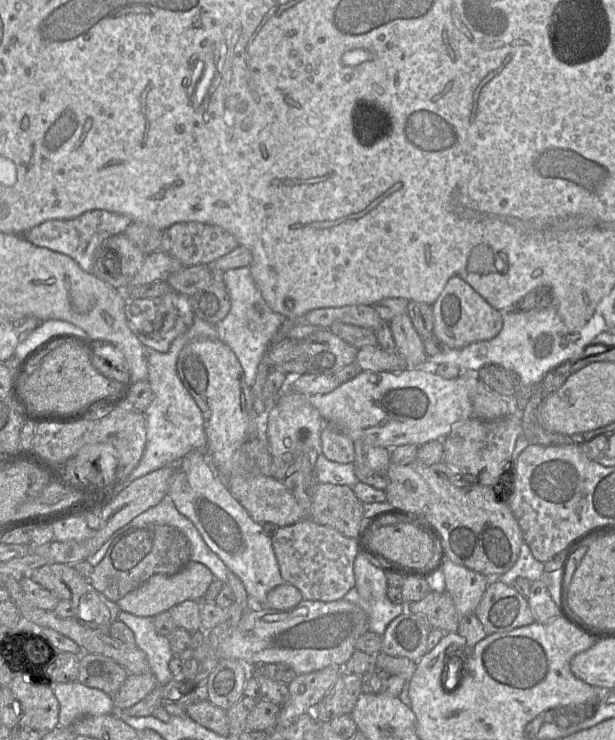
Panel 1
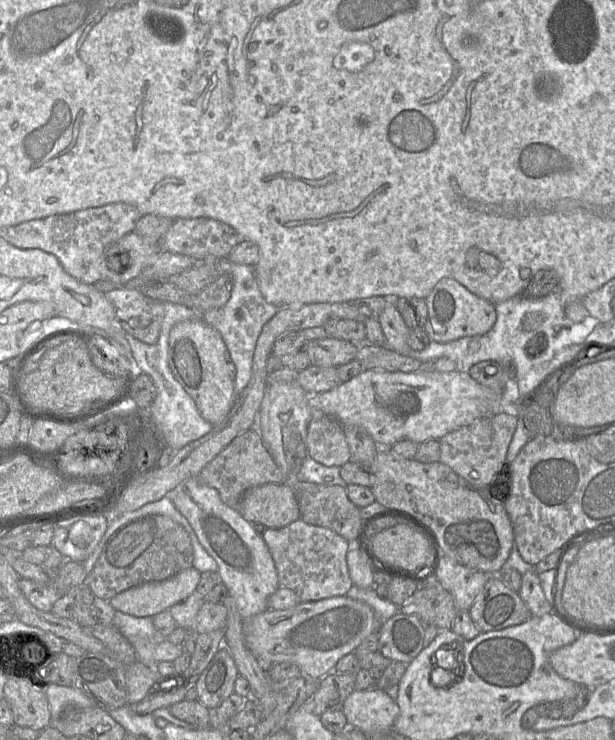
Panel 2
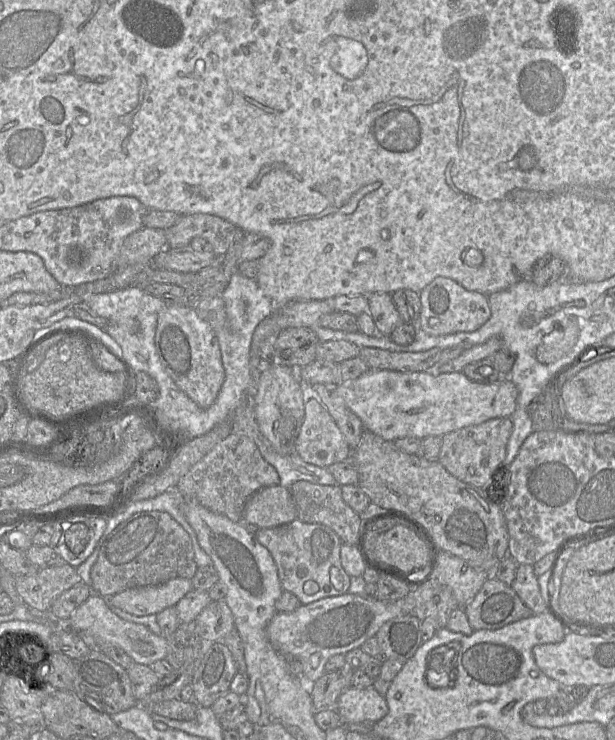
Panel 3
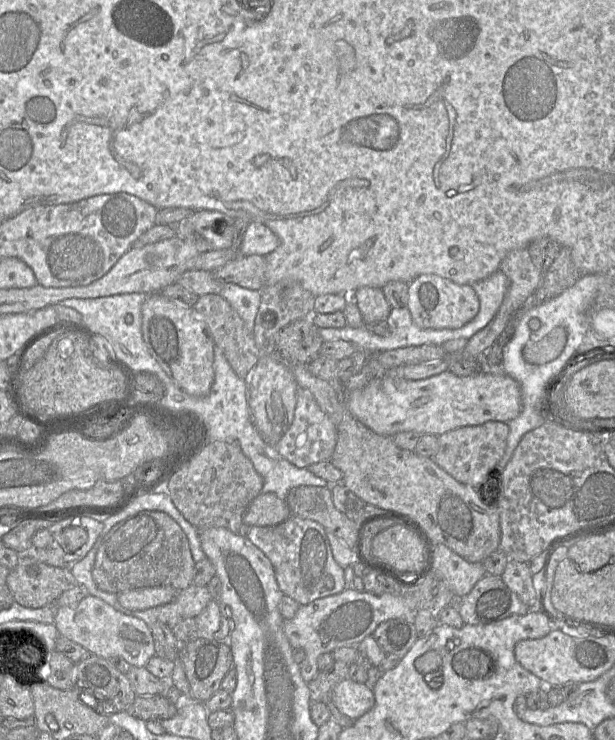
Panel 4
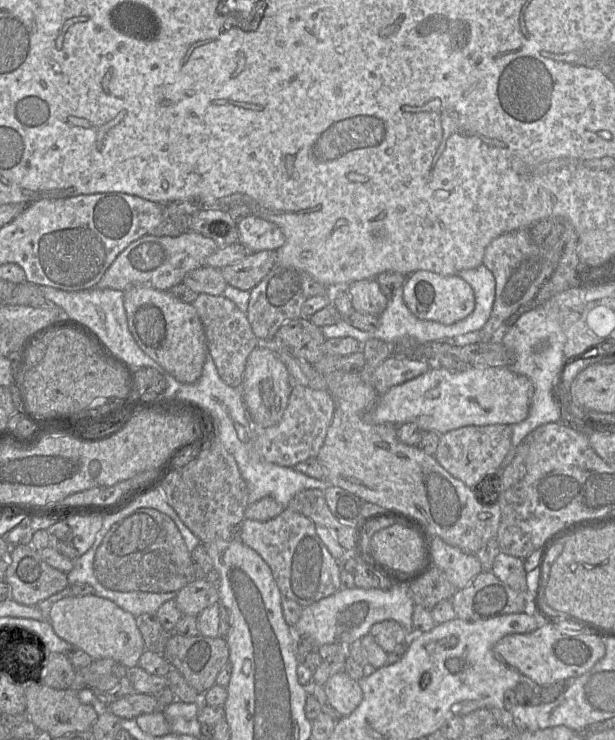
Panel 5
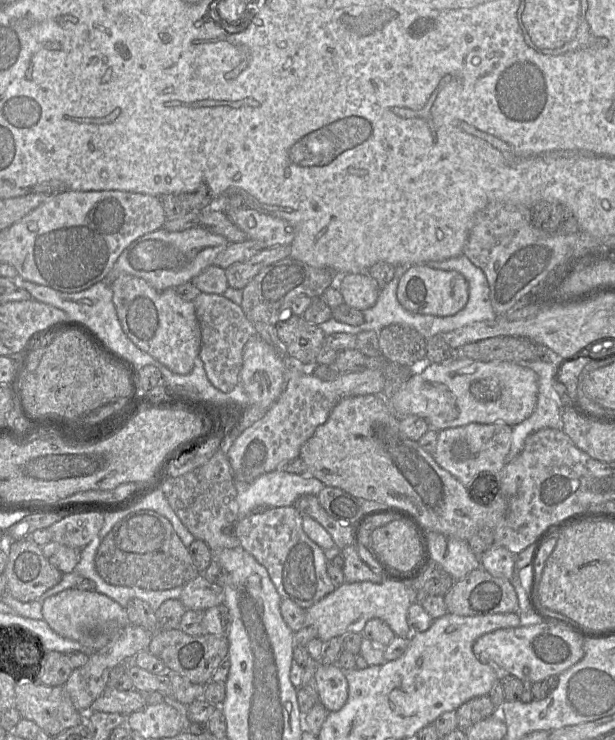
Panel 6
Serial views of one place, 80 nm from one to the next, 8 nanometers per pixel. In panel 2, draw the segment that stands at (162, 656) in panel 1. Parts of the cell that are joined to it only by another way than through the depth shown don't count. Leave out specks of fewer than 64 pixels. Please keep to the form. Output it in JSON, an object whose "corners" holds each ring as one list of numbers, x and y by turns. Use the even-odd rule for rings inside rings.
{"corners":[[115,610,113,625,128,639,136,652,137,661,156,669,154,651,164,637,155,627,153,617,136,617]]}

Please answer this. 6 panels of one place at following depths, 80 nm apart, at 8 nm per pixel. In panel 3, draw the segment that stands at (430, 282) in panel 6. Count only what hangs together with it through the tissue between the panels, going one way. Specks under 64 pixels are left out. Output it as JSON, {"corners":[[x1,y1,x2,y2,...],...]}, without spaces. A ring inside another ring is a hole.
{"corners":[[437,277,420,293,420,328,433,336,457,332,473,332,481,328,491,317,491,308,486,295,469,291,447,277]]}

